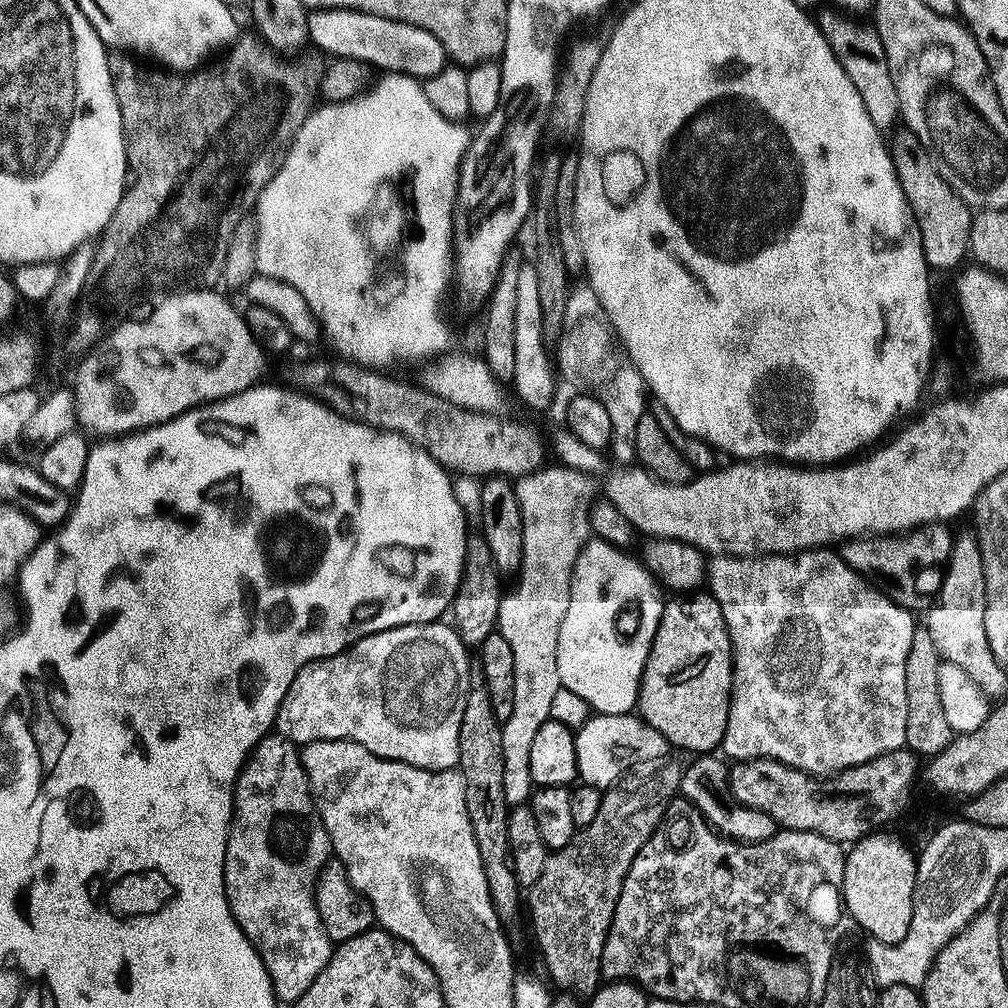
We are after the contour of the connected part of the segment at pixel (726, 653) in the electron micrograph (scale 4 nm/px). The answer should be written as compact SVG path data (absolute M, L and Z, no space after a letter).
M701 590L687 594L676 594L664 606L658 626L658 634L652 643L650 658L646 662L644 681L640 684L639 715L662 738L666 738L673 749L681 748L693 754L712 754L724 743L726 726L732 709L732 673L734 657L732 639L722 614L722 606L711 591Z

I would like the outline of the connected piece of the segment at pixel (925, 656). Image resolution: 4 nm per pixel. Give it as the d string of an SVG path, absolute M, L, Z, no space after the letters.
M917 627L910 658L906 658L906 748L917 757L935 758L953 747L954 733L942 706L942 690L938 690L938 670L942 657L927 627Z

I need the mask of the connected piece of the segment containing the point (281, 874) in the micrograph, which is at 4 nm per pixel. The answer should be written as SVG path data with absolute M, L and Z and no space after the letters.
M269 734L252 751L236 783L236 815L232 818L232 833L226 850L224 885L228 887L230 910L262 958L281 1005L296 1005L302 994L314 986L318 974L326 970L332 957L334 945L326 934L316 905L316 883L333 856L330 834L316 809L301 749L284 736Z

